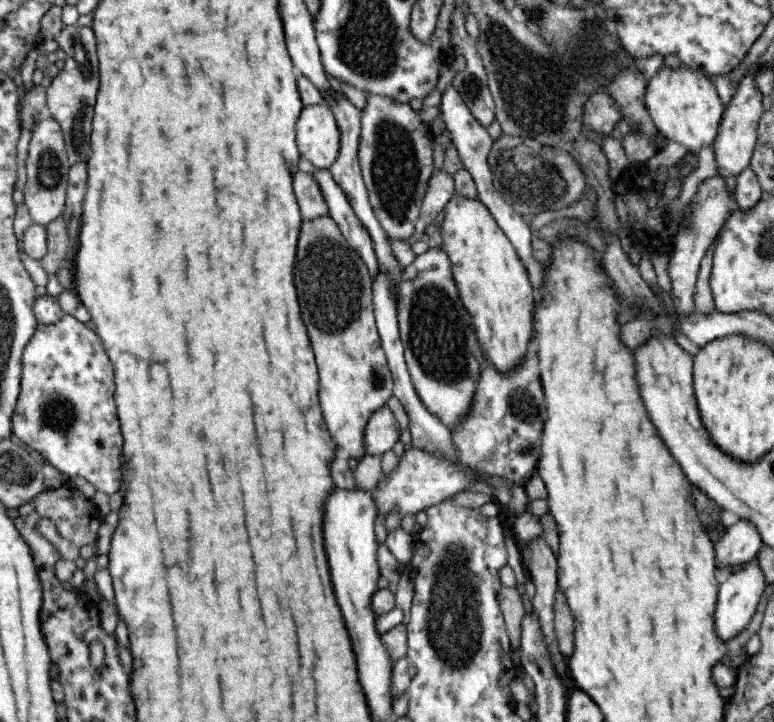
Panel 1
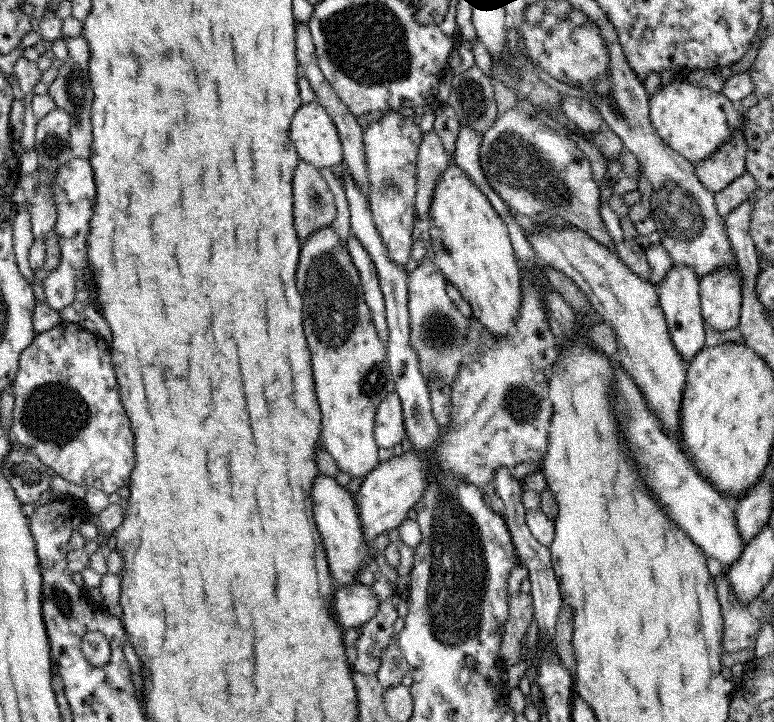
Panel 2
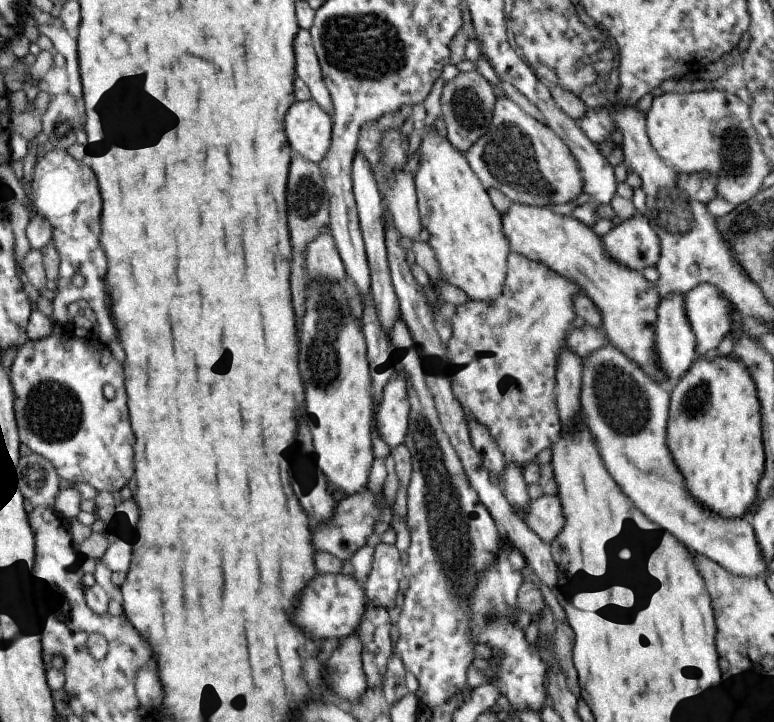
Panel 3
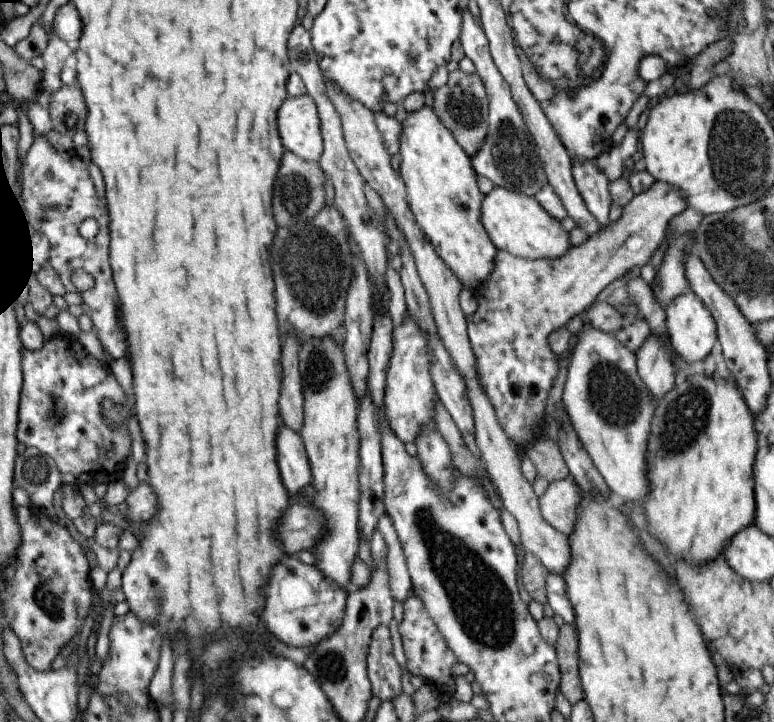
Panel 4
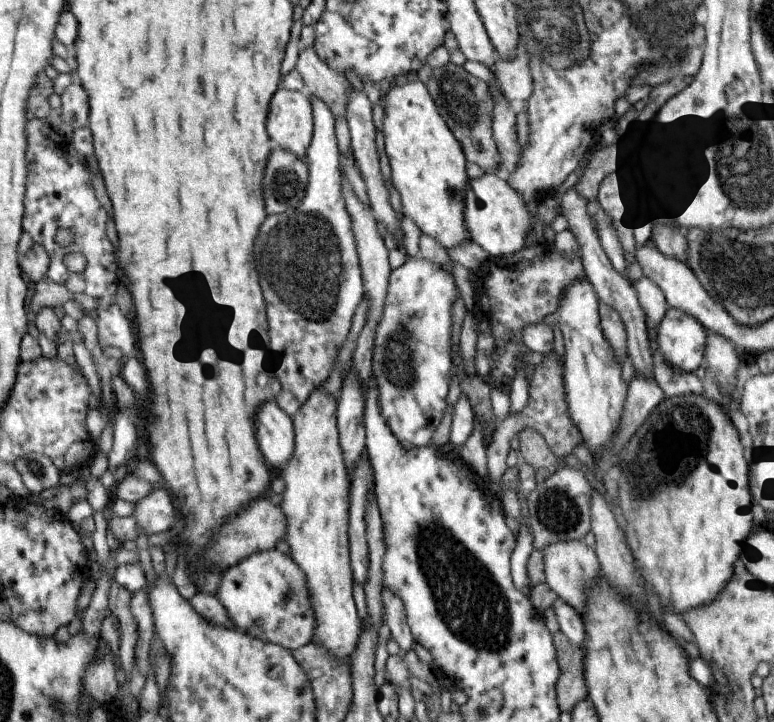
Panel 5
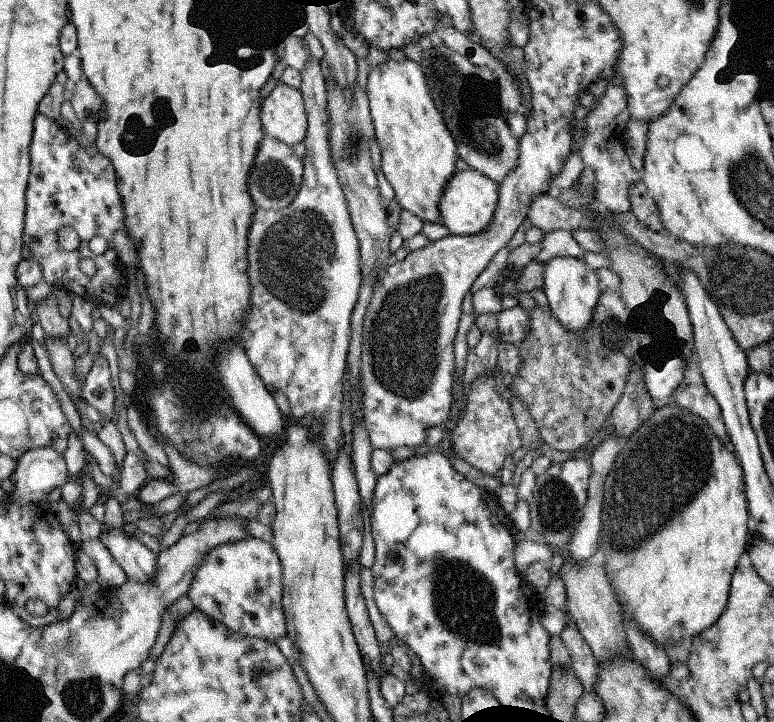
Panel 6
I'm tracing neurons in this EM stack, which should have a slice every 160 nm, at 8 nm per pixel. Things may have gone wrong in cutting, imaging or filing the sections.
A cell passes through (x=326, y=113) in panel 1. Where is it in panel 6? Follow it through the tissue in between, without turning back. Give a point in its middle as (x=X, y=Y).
(x=283, y=116)

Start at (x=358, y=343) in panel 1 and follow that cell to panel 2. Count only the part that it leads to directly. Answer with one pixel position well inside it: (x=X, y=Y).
(x=351, y=375)

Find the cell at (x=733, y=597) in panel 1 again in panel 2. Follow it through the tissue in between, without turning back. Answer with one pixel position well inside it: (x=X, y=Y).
(x=747, y=578)

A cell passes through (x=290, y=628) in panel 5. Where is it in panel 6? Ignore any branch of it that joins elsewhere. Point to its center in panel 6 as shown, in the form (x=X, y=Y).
(x=239, y=585)

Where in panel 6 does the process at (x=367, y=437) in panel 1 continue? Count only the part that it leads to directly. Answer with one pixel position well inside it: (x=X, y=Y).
(x=407, y=336)

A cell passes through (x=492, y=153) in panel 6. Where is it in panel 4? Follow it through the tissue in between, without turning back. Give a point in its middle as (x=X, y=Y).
(x=461, y=105)

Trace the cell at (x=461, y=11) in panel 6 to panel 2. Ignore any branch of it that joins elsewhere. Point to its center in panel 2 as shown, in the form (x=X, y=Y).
(x=535, y=170)

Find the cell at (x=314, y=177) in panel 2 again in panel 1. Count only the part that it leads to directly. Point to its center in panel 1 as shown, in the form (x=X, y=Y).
(x=310, y=201)

